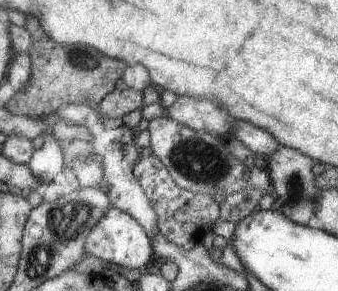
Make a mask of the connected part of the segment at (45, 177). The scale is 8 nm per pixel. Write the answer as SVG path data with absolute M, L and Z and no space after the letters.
M54 138L45 140L40 148L33 151L27 167L43 186L51 183L63 167L62 149L57 141Z

